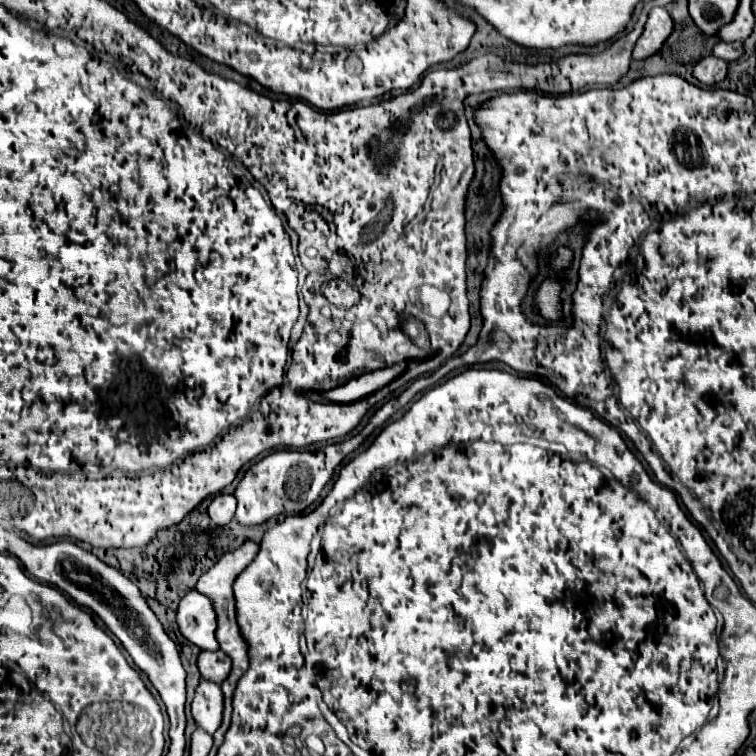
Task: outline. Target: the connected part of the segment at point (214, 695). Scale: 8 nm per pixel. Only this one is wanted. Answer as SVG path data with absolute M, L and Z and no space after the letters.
M202 680L192 700L192 716L196 724L206 732L214 734L222 724L222 710L224 710L224 694L220 684Z

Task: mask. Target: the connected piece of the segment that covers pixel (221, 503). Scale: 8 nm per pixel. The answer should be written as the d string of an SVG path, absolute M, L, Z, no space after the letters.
M220 492L214 496L214 500L208 506L208 514L210 514L212 522L218 526L226 526L234 518L234 512L236 512L234 494L222 494Z

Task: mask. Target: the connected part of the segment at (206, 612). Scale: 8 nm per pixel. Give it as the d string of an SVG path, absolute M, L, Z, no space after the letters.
M190 590L180 600L176 620L186 640L190 640L202 650L218 650L218 640L216 640L218 620L214 602L208 596L200 594L198 590Z

